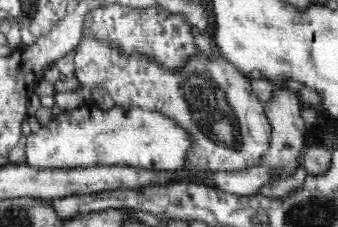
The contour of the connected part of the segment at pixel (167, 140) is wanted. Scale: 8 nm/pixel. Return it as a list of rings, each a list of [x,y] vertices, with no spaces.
[[[93,103],[83,108],[76,108],[71,113],[55,116],[46,125],[41,126],[36,133],[24,138],[23,144],[25,145],[26,164],[38,169],[130,166],[159,172],[173,172],[185,168],[184,163],[186,163],[187,153],[193,141],[182,126],[158,111],[118,105],[115,109],[105,112]]]

